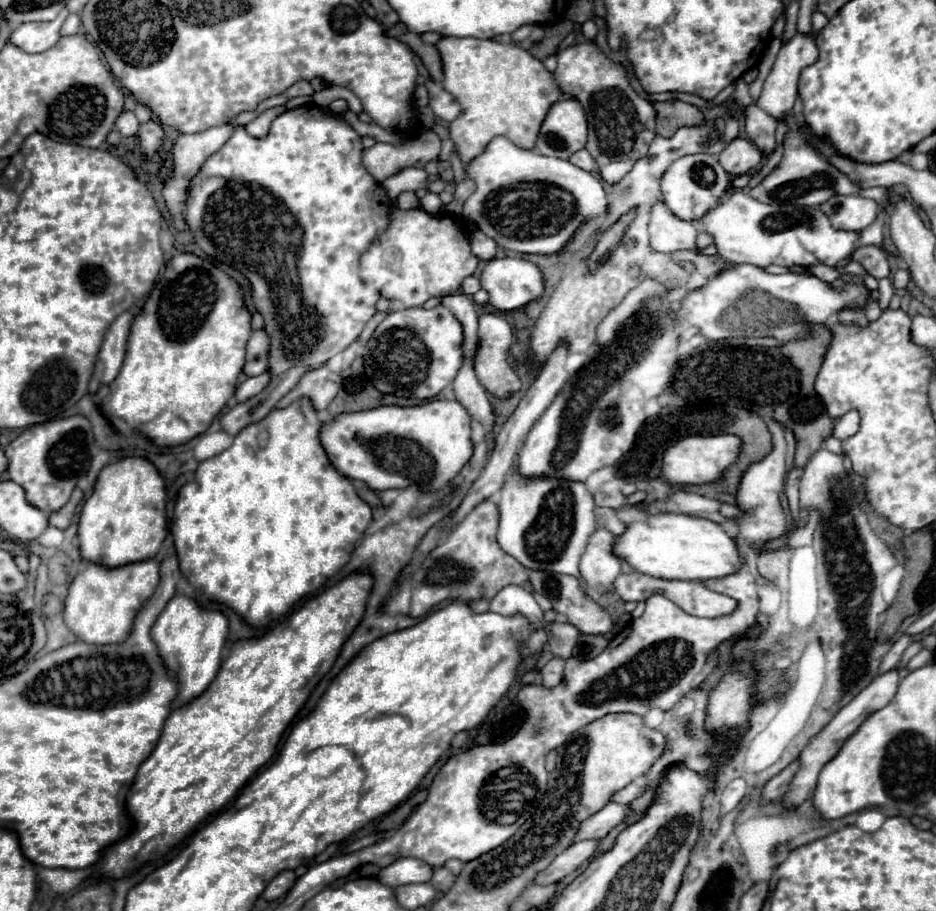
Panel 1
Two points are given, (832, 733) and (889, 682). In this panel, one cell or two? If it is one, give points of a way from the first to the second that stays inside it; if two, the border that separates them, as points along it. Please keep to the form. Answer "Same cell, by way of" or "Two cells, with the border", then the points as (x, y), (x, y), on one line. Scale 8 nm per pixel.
Same cell, by way of (861, 702)

